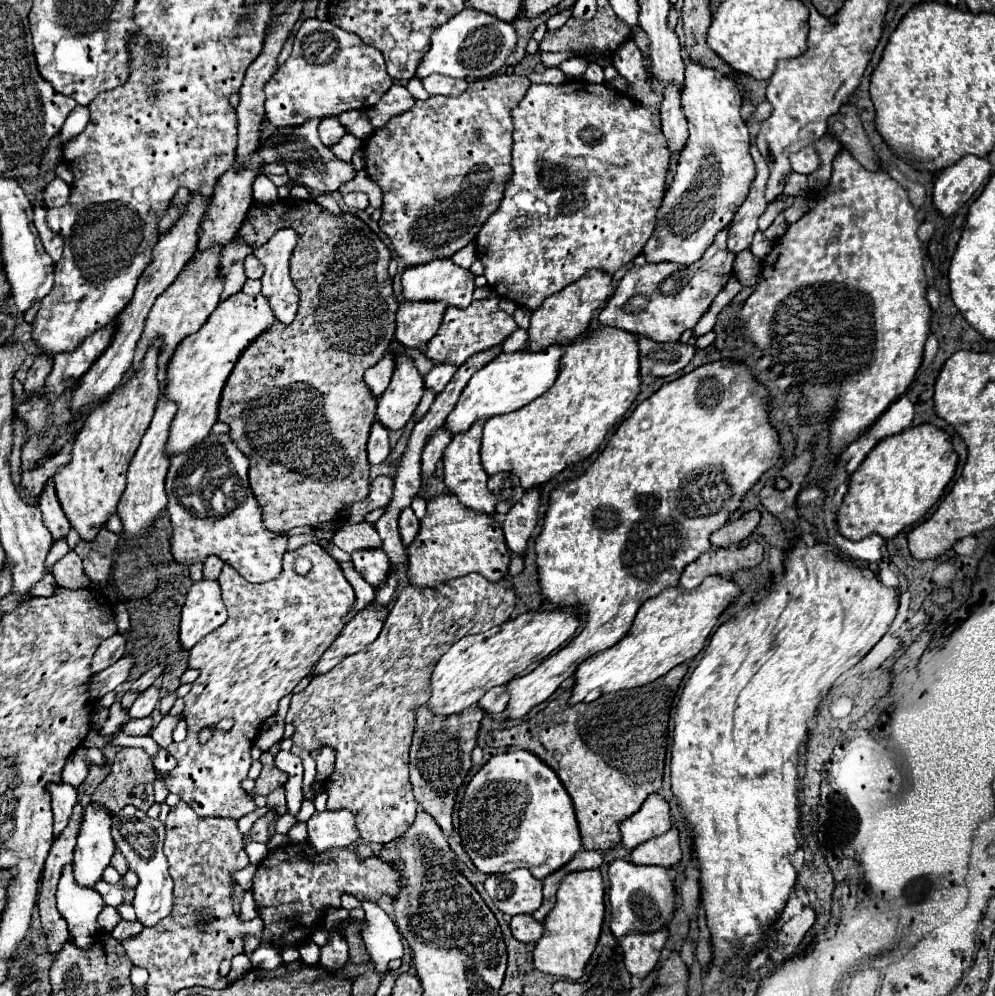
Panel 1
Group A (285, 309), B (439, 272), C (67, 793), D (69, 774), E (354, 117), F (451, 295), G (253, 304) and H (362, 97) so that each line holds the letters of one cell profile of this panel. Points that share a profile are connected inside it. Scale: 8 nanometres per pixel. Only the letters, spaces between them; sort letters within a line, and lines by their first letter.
A
B F
C
D
E
G
H

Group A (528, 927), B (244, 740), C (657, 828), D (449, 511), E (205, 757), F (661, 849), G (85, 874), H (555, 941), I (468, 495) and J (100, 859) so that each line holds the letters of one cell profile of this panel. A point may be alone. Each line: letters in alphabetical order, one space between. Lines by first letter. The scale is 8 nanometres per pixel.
A
B E
C
D
F
G J
H
I

